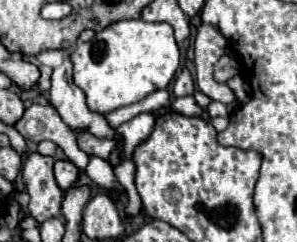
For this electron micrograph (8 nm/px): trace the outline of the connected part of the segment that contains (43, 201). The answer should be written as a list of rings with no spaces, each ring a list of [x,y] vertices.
[[[38,152],[28,154],[22,166],[22,178],[30,194],[28,210],[38,224],[42,224],[48,218],[60,216],[62,190],[54,180],[52,166],[54,166],[54,158],[42,156]]]

